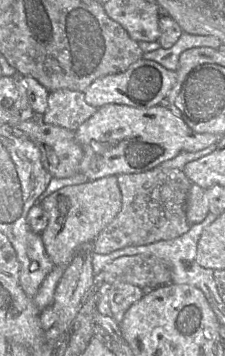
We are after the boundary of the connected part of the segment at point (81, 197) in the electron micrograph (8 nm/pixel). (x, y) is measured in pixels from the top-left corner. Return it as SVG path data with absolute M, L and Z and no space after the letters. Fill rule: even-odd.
M106 176L79 185L62 187L38 203L40 203L45 210L48 218L47 227L40 235L46 253L55 266L68 266L79 250L83 247L90 247L100 232L119 213L122 205L122 198L117 183L117 176Z

